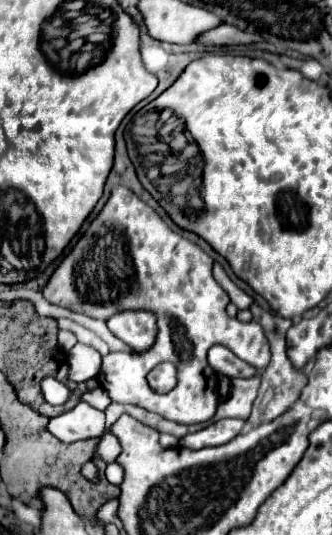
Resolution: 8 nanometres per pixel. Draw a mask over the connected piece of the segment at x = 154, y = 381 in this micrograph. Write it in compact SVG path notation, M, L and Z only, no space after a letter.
M162 363L147 375L150 387L157 393L167 393L177 384L177 369L173 363Z

